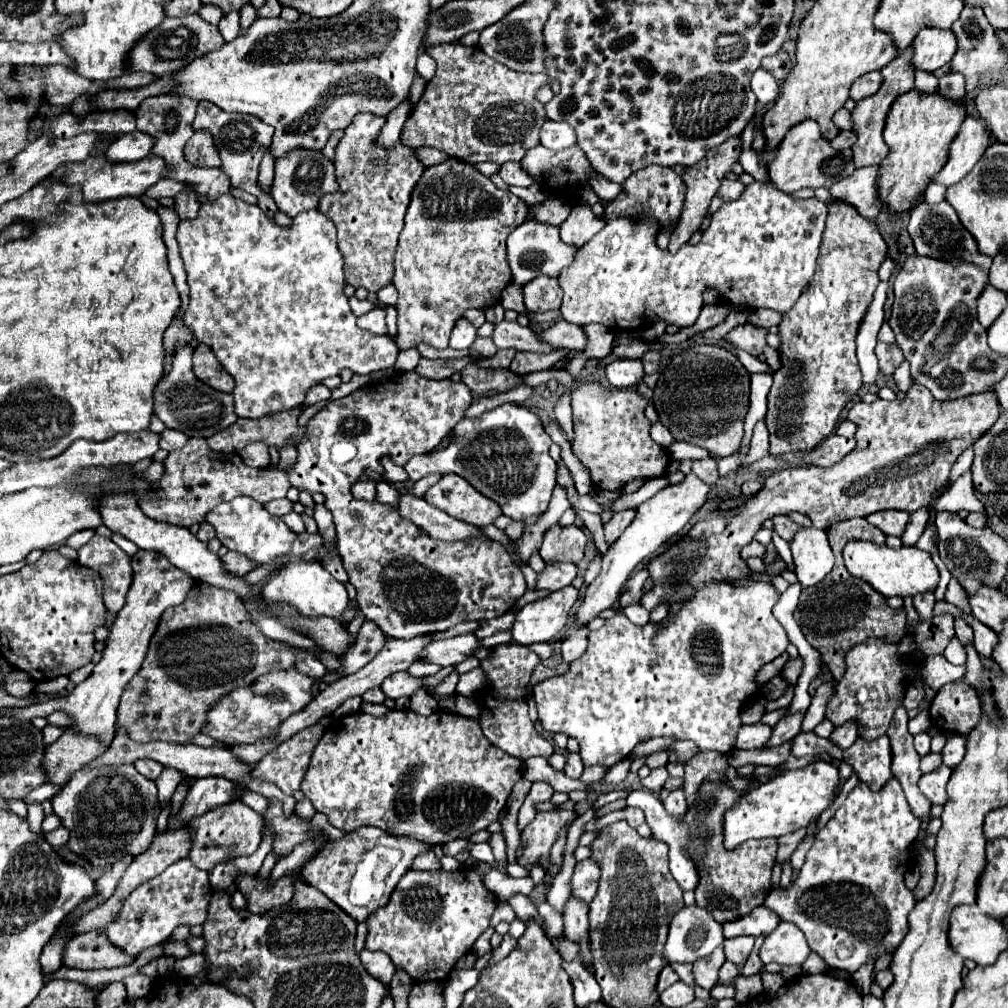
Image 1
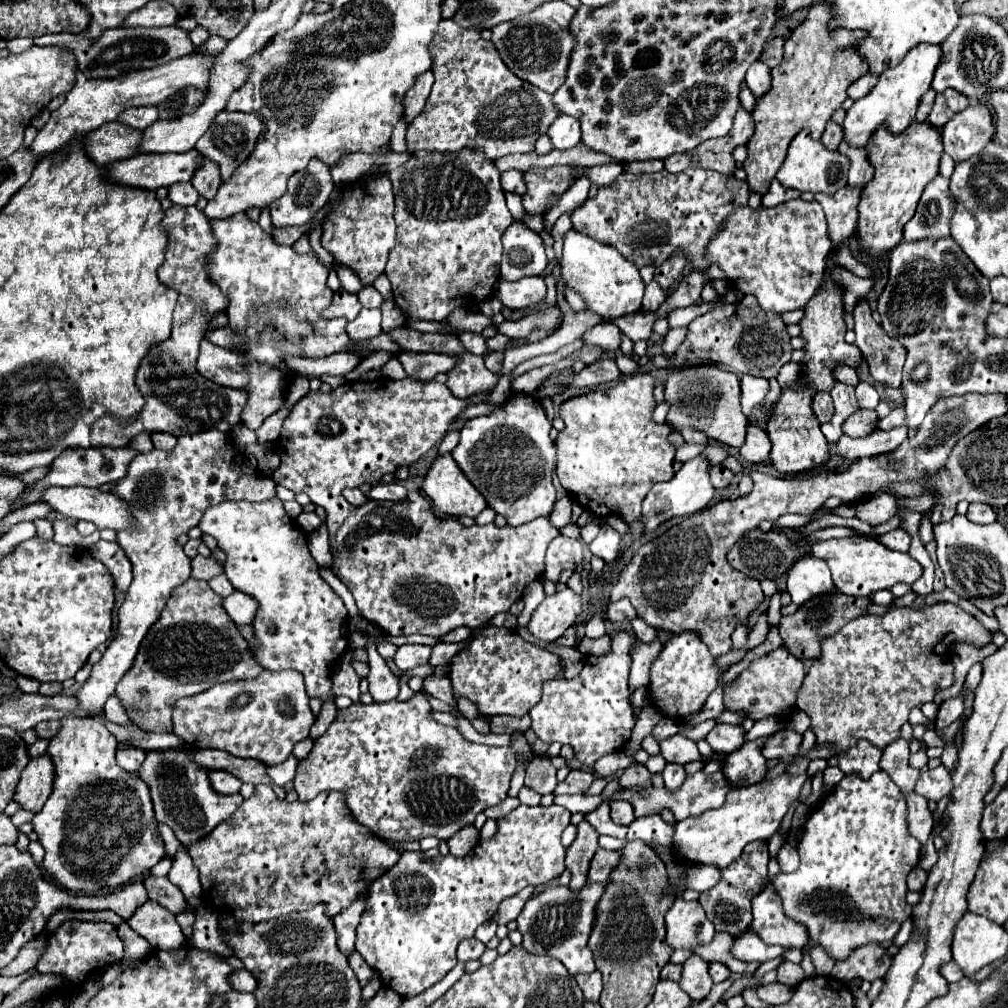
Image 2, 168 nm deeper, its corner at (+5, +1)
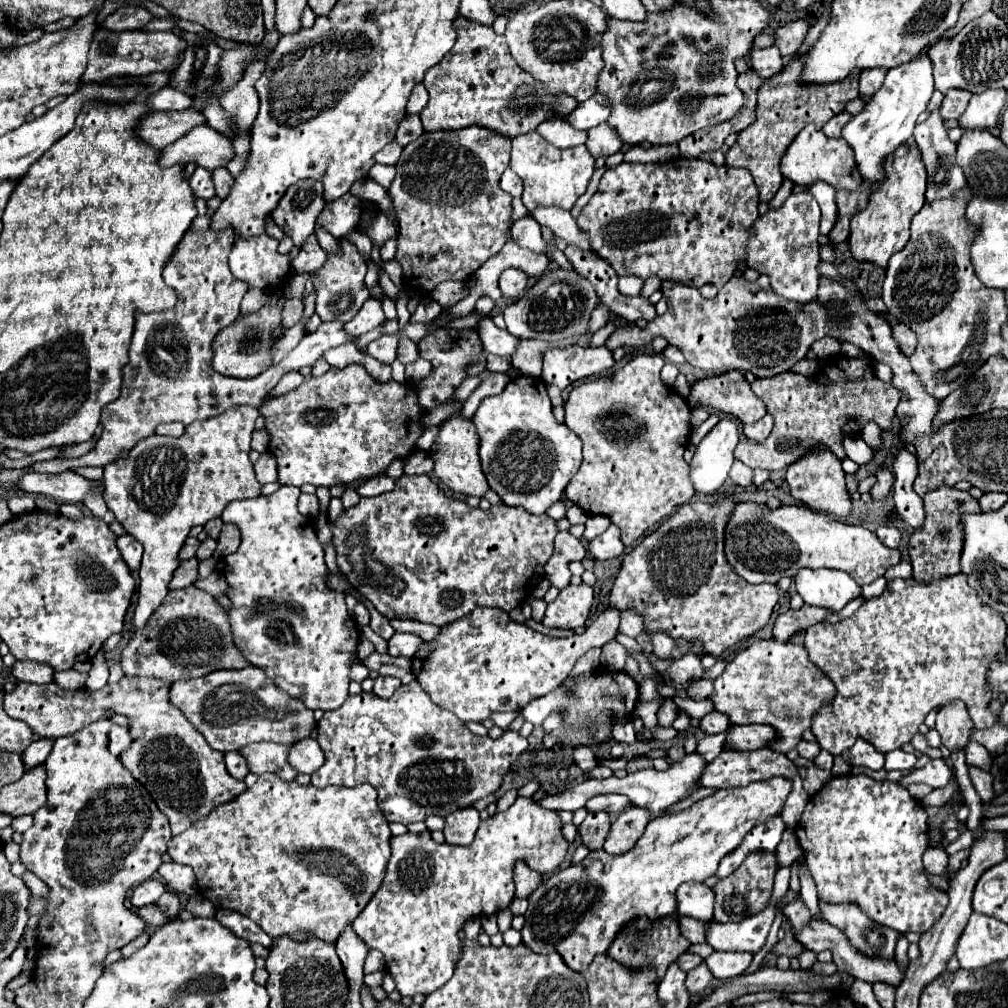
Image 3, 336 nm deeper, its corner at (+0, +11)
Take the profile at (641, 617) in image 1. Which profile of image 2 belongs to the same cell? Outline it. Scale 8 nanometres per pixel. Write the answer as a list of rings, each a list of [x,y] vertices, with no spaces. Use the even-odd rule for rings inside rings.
[[[636,617],[632,621],[632,629],[634,629],[638,641],[642,641],[642,643],[652,643],[656,639],[656,629],[652,629],[650,625],[646,625],[640,617]]]

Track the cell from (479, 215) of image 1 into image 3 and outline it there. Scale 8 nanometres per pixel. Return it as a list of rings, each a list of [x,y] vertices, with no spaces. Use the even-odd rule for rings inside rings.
[[[471,125],[471,127],[465,127],[465,129],[459,129],[459,131],[435,131],[435,133],[423,133],[421,137],[417,137],[413,143],[409,143],[403,153],[401,153],[401,159],[397,161],[395,165],[397,169],[397,175],[389,187],[389,195],[393,193],[393,207],[395,207],[395,213],[397,213],[397,219],[399,219],[399,237],[397,237],[397,261],[401,263],[403,267],[403,287],[405,289],[411,289],[411,291],[423,291],[423,293],[431,293],[439,283],[443,281],[469,281],[473,277],[473,273],[487,261],[491,259],[493,255],[497,255],[507,239],[509,239],[509,227],[511,227],[511,213],[513,213],[513,197],[509,193],[505,193],[501,187],[499,187],[499,179],[501,179],[501,173],[505,171],[505,137],[501,137],[499,133],[493,133],[489,129],[481,129],[477,125]]]

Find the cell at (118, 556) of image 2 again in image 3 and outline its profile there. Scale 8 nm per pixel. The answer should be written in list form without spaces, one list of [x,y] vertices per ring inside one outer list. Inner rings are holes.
[[[121,535],[117,537],[117,549],[121,551],[121,557],[123,561],[129,565],[131,571],[137,571],[139,569],[139,563],[141,563],[141,555],[143,555],[143,547],[137,539],[133,539],[131,535]]]

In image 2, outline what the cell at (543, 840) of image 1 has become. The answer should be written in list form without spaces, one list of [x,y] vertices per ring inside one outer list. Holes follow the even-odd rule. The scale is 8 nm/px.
[[[518,805],[496,823],[496,835],[488,841],[480,841],[466,857],[460,859],[450,853],[426,857],[422,851],[406,851],[400,855],[398,863],[368,889],[368,907],[364,907],[364,915],[356,927],[356,951],[376,973],[380,973],[382,983],[392,987],[402,999],[412,999],[412,995],[420,995],[428,987],[436,985],[458,963],[458,943],[466,937],[472,937],[478,925],[492,919],[498,911],[498,905],[506,897],[516,895],[528,885],[546,885],[562,875],[566,851],[560,843],[560,835],[570,823],[568,809],[560,805]]]

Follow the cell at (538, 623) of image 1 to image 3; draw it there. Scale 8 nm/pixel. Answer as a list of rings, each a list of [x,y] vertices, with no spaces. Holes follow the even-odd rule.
[[[581,583],[579,587],[567,585],[559,591],[557,599],[547,605],[543,625],[557,629],[583,627],[593,605],[593,587]]]

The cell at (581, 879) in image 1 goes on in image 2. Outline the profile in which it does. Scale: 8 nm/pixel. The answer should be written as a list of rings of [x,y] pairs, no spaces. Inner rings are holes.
[[[598,849],[588,871],[590,881],[606,881],[614,867],[618,867],[622,853],[620,851],[608,851],[608,849]]]

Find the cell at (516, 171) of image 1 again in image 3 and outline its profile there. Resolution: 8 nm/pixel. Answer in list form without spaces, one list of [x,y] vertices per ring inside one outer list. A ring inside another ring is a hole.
[[[507,169],[507,171],[503,173],[503,177],[501,177],[501,189],[519,199],[519,197],[521,197],[521,191],[523,191],[521,177],[517,177],[517,173],[513,173],[511,169]]]

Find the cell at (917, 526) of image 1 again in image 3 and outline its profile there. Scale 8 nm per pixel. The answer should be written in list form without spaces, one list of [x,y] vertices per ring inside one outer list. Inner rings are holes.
[[[883,525],[875,531],[875,535],[881,539],[881,543],[885,543],[887,547],[897,547],[899,541],[901,541],[901,531],[897,527],[889,527],[889,525]]]

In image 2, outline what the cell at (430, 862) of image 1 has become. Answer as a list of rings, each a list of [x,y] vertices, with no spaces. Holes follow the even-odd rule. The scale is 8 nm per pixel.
[[[256,785],[252,797],[244,799],[244,803],[232,813],[224,823],[220,823],[212,835],[200,839],[200,843],[192,843],[186,847],[186,853],[194,861],[200,871],[202,893],[206,901],[212,905],[228,907],[238,921],[262,923],[268,919],[276,919],[280,915],[288,915],[288,911],[304,911],[316,903],[324,903],[328,917],[338,915],[364,891],[364,873],[368,879],[380,877],[380,867],[386,871],[398,861],[398,851],[392,849],[384,839],[380,839],[368,827],[356,823],[348,805],[344,803],[344,793],[340,791],[324,791],[312,801],[280,801],[270,785]]]

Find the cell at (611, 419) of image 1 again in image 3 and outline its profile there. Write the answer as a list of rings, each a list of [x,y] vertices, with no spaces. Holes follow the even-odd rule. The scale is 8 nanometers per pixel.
[[[637,355],[619,369],[621,373],[611,373],[609,377],[571,389],[569,399],[565,401],[565,425],[583,441],[583,461],[569,481],[565,495],[585,513],[609,517],[611,523],[621,529],[621,541],[625,547],[635,545],[647,531],[667,519],[675,507],[687,503],[695,495],[687,477],[689,465],[683,459],[691,431],[691,407],[659,379],[663,365],[665,361],[661,355]]]

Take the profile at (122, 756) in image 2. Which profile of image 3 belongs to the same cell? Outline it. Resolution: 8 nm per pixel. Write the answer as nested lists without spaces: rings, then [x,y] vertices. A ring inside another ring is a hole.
[[[113,725],[111,733],[109,733],[109,751],[115,755],[121,755],[125,749],[129,749],[131,743],[133,743],[133,737],[131,737],[129,729],[121,727],[121,725]]]

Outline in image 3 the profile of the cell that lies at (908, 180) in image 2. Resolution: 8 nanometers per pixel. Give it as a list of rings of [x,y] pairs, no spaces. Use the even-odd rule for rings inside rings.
[[[909,143],[899,145],[889,157],[885,157],[883,171],[885,177],[869,197],[867,207],[851,217],[849,247],[855,259],[887,267],[889,257],[901,251],[901,247],[905,247],[905,243],[909,241],[909,223],[913,215],[925,205],[927,171],[919,147]]]

